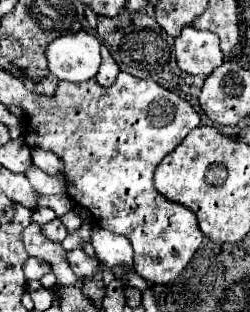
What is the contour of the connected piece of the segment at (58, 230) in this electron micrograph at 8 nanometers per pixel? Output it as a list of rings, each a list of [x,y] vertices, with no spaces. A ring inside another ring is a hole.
[[[59,218],[45,224],[43,232],[45,232],[45,236],[49,236],[49,240],[59,240],[59,242],[61,242],[61,236],[67,236],[67,228],[63,226],[63,222]]]

